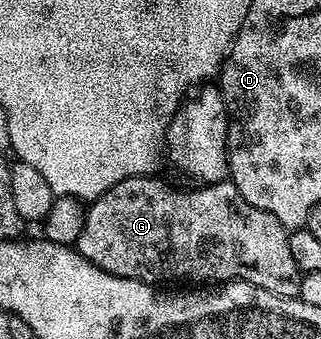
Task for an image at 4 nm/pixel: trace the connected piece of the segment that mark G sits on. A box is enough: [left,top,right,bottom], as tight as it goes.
[73,176,289,286]

